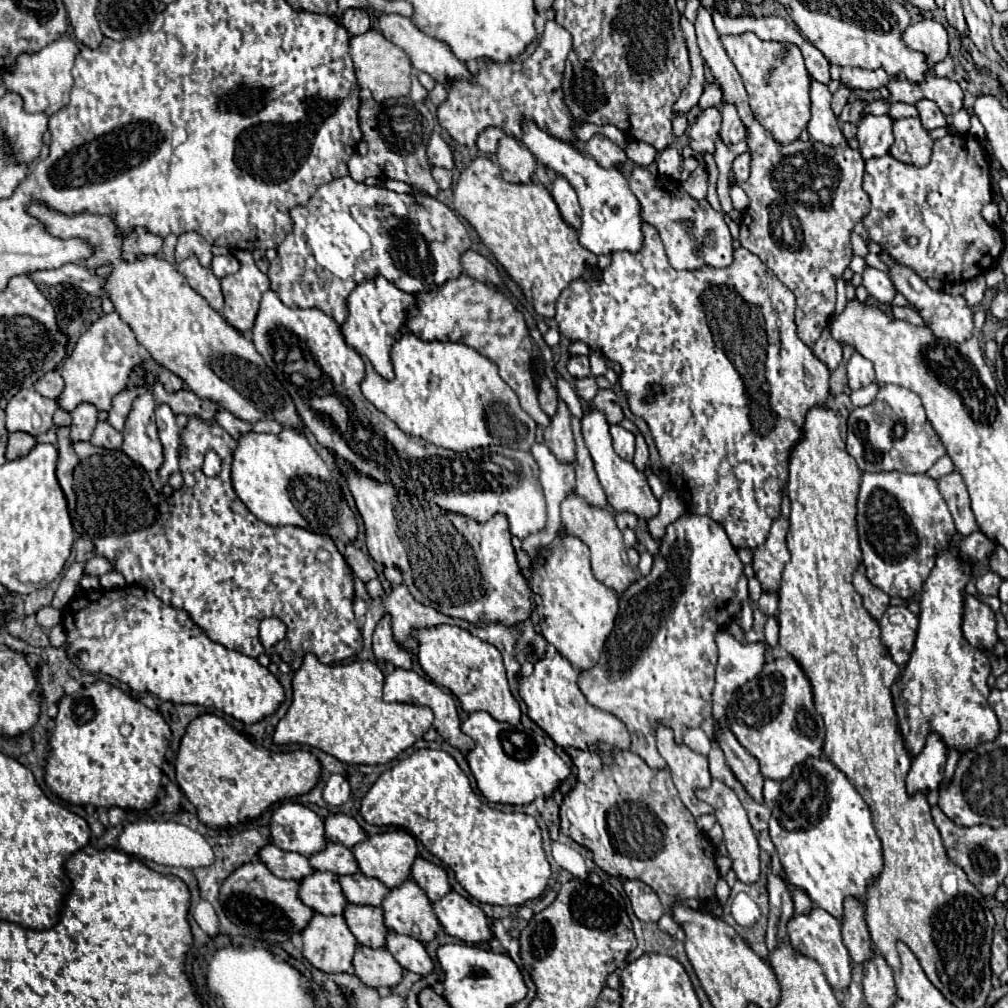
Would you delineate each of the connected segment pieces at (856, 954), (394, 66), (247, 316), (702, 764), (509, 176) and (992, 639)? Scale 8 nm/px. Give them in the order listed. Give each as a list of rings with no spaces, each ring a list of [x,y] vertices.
[[[847,897],[843,901],[843,917],[841,917],[841,935],[843,943],[855,963],[865,963],[871,951],[871,937],[865,923],[865,907],[859,899]]]
[[[377,29],[367,31],[363,35],[353,35],[349,39],[349,47],[351,47],[351,59],[355,63],[355,73],[357,73],[359,87],[369,89],[373,99],[385,101],[385,99],[391,99],[391,97],[409,95],[409,89],[411,89],[411,61],[401,47],[387,41]]]
[[[237,251],[235,257],[239,259],[241,269],[221,279],[225,295],[223,317],[237,331],[245,333],[253,327],[261,295],[269,289],[269,277],[257,269],[253,255],[249,251]]]
[[[665,725],[657,727],[657,749],[661,757],[667,761],[667,767],[671,769],[673,783],[681,795],[683,805],[695,815],[713,813],[713,807],[707,803],[701,803],[695,797],[697,787],[709,787],[711,775],[707,767],[707,757],[691,751],[685,743],[675,743],[673,731]]]
[[[503,135],[497,147],[497,163],[501,167],[501,175],[509,183],[531,183],[531,175],[535,173],[535,157],[533,153],[517,139]]]
[[[967,595],[963,615],[963,635],[973,647],[981,651],[993,651],[999,637],[995,633],[995,613],[989,605]]]

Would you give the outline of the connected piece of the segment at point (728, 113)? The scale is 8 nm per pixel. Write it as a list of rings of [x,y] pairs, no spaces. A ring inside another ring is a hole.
[[[723,105],[721,107],[721,117],[723,117],[723,125],[721,125],[721,141],[725,145],[733,145],[745,139],[745,125],[741,123],[737,109],[733,105]]]

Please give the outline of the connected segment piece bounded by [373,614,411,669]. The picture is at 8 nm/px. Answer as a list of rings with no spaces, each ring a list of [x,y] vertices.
[[[388,614],[377,623],[373,633],[373,651],[379,663],[391,663],[395,667],[409,669],[411,667],[411,655],[405,649],[399,649],[393,638],[391,619]]]

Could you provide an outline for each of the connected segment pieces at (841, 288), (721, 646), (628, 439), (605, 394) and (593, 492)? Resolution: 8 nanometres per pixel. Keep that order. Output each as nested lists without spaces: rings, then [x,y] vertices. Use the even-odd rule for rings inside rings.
[[[842,278],[838,279],[836,282],[836,291],[837,291],[837,298],[834,313],[841,313],[841,311],[845,309],[845,305],[847,302],[846,285]]]
[[[719,631],[717,639],[717,649],[719,649],[719,661],[717,661],[717,669],[715,669],[715,689],[713,689],[713,719],[715,721],[725,721],[725,709],[729,703],[729,695],[733,695],[733,691],[737,687],[741,687],[747,679],[753,679],[755,675],[761,673],[767,657],[767,643],[741,643],[737,641],[733,635],[729,635],[727,631]]]
[[[609,425],[609,431],[611,431],[611,437],[613,437],[615,453],[625,461],[633,461],[633,453],[635,453],[635,437],[633,437],[633,433],[623,429],[621,425]]]
[[[599,389],[597,395],[593,397],[591,405],[601,411],[609,423],[619,423],[623,419],[623,411],[621,411],[621,405],[619,405],[619,399],[617,395],[611,391],[611,389]]]
[[[573,417],[571,425],[573,425],[573,435],[575,435],[575,445],[577,445],[577,483],[575,483],[575,491],[587,503],[593,503],[595,507],[607,507],[605,491],[603,491],[603,487],[597,479],[597,473],[593,469],[593,461],[589,457],[589,451],[587,451],[583,435],[581,435],[581,421],[577,417]]]

